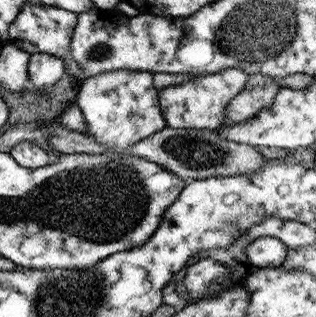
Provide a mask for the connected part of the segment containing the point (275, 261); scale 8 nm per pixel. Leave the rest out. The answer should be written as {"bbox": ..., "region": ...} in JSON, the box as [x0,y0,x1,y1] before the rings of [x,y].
{"bbox":[247,237,287,270],"region":[[[259,237],[247,247],[247,256],[255,270],[280,266],[287,252],[286,244],[275,237]]]}

